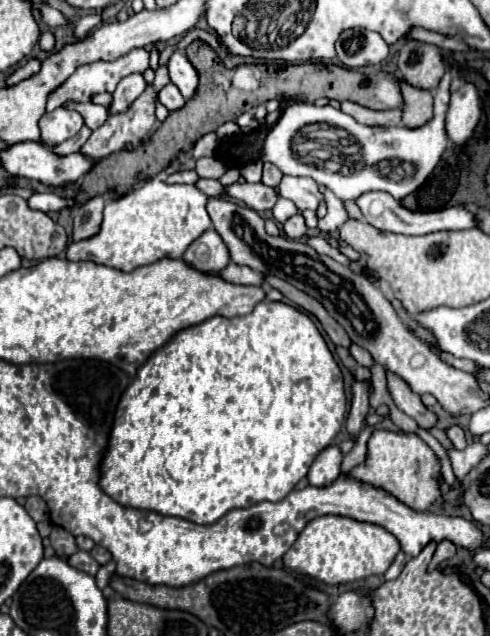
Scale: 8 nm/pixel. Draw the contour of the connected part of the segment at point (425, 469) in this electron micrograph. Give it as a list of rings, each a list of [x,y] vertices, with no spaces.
[[[374,430],[368,440],[366,460],[350,470],[350,478],[370,484],[378,490],[386,490],[390,496],[418,512],[436,510],[440,504],[436,474],[440,474],[440,460],[426,442],[422,442],[414,432],[390,430]]]

